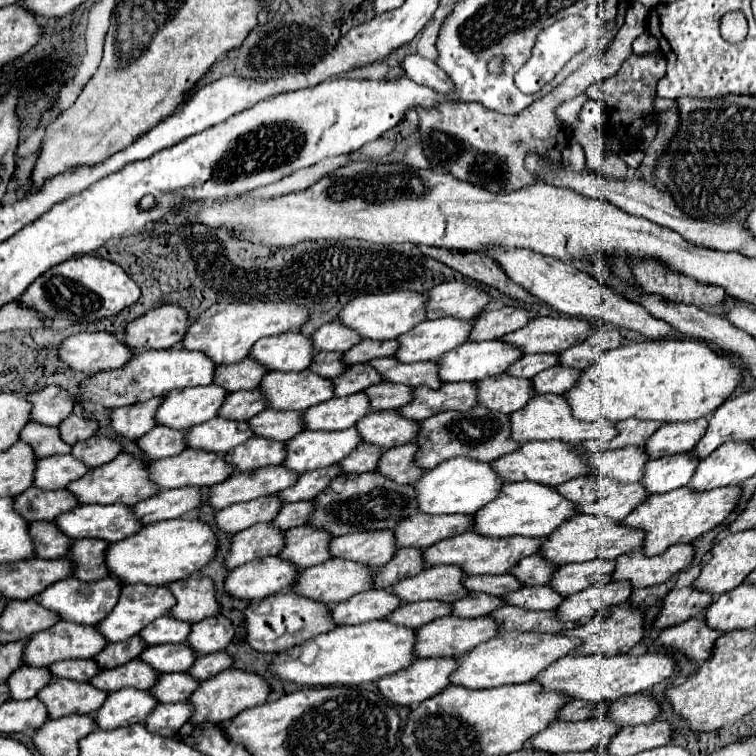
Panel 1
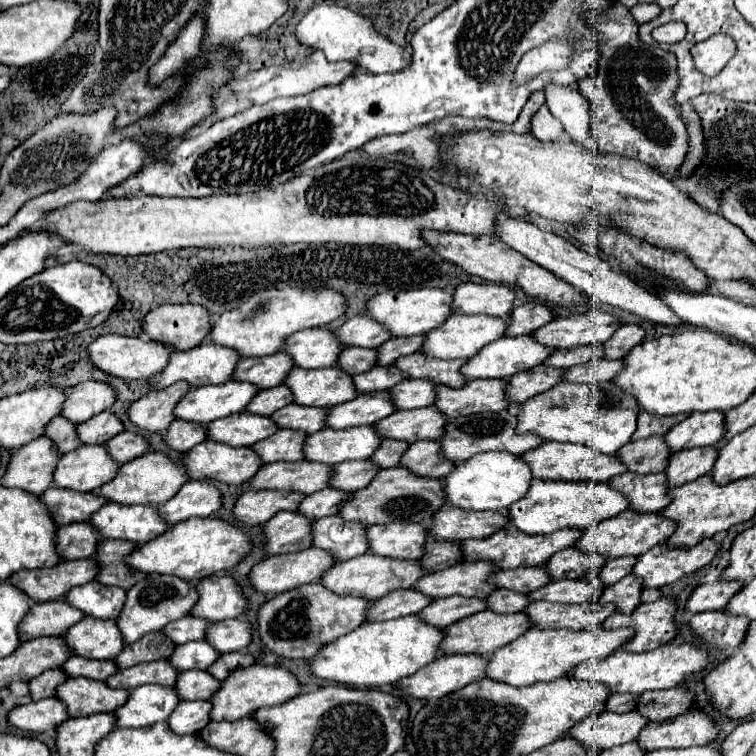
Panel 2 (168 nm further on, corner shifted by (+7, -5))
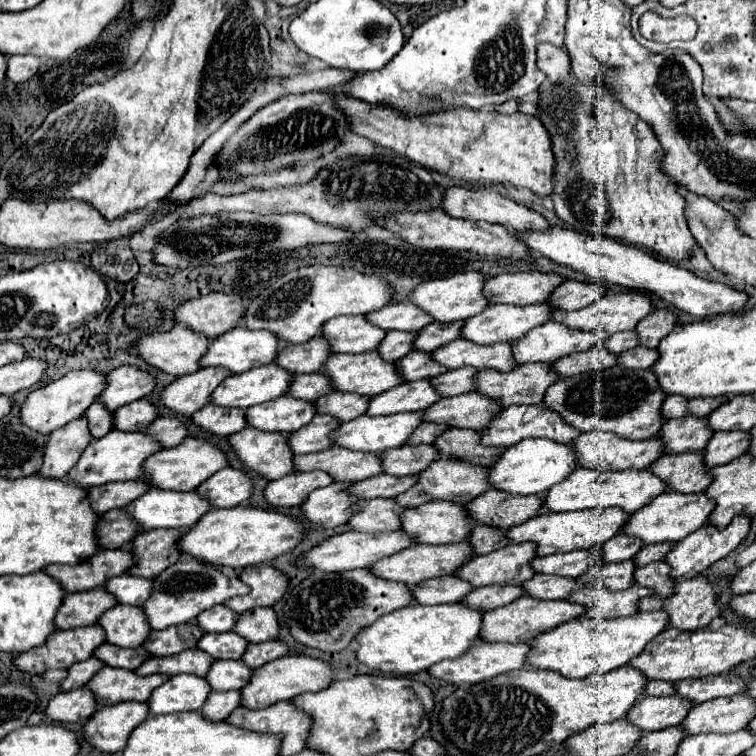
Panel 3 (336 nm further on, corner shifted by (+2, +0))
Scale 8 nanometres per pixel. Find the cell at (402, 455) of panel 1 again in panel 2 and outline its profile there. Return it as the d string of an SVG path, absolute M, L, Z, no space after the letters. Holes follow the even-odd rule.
M419 440L409 446L409 450L403 454L401 464L415 472L417 476L427 478L445 478L455 470L455 462L447 460L441 454L441 444L437 440Z

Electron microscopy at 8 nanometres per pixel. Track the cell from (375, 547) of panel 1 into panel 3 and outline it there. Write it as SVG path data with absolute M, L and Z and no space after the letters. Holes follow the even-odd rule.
M426 503L416 509L406 509L400 515L400 523L402 531L416 545L460 543L472 527L464 505L458 503Z

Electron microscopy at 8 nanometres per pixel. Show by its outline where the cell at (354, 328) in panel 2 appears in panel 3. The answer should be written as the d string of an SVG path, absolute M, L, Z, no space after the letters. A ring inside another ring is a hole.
M392 303L368 313L368 321L384 331L420 331L432 319L412 303ZM394 305L394 307L392 307Z

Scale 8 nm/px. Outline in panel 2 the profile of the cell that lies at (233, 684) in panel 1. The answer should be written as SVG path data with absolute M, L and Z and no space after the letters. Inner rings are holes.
M249 666L249 668L241 668L231 672L231 676L227 680L223 680L223 690L219 690L211 702L215 704L211 718L213 720L239 720L239 718L247 718L253 712L257 712L263 706L277 706L283 704L295 696L299 696L301 692L301 684L297 680L297 676L281 666Z

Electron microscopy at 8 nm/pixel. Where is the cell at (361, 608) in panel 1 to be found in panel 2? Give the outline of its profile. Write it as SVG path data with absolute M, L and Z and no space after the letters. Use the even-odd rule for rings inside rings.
M413 588L409 590L393 590L391 594L379 598L371 608L369 608L369 620L391 620L391 618L401 618L407 614L417 614L425 606L433 602L431 596L421 594Z

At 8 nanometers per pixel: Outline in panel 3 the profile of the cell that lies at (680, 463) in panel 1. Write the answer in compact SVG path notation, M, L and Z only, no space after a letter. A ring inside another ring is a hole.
M720 431L714 433L704 447L704 467L716 467L724 465L728 461L734 461L748 449L748 433L742 431Z

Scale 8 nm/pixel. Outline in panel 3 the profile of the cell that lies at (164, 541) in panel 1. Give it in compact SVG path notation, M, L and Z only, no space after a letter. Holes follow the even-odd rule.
M238 505L234 509L212 509L196 527L184 531L176 543L182 555L196 557L206 563L220 563L234 569L242 569L256 563L266 563L284 551L296 547L302 539L304 527L282 513L264 511L248 505Z

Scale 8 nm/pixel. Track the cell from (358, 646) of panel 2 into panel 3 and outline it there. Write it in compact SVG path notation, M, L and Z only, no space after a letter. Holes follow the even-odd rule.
M462 603L452 605L410 605L382 615L370 627L364 627L354 639L356 659L386 675L412 675L430 665L460 657L478 641L482 611L474 611Z

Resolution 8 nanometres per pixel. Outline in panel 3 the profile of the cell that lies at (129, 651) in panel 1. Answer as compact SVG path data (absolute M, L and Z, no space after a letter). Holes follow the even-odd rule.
M192 621L192 623L182 623L180 627L168 627L164 631L152 631L148 639L142 643L142 647L148 649L150 657L174 655L196 647L202 635L204 631L200 631L198 625Z

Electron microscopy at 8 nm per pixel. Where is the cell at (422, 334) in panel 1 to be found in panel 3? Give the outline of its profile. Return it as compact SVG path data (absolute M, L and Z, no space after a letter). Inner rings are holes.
M548 303L514 307L514 305L488 305L482 313L464 321L460 331L462 339L476 345L512 343L526 331L554 319Z

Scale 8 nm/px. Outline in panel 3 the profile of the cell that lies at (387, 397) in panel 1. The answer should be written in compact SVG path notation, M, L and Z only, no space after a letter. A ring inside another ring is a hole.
M460 367L460 369L452 369L446 371L444 375L436 375L432 379L432 383L436 383L436 391L440 391L440 395L444 397L454 397L460 393L468 393L474 387L474 367Z

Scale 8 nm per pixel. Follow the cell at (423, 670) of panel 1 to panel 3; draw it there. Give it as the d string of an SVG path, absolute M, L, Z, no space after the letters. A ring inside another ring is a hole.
M478 641L464 655L460 655L460 659L448 659L444 663L436 663L428 669L428 673L434 679L446 681L450 685L474 685L474 683L492 679L496 675L502 675L506 671L522 669L526 665L526 653L528 653L526 643L514 643L512 645L512 643L484 643L484 641Z

